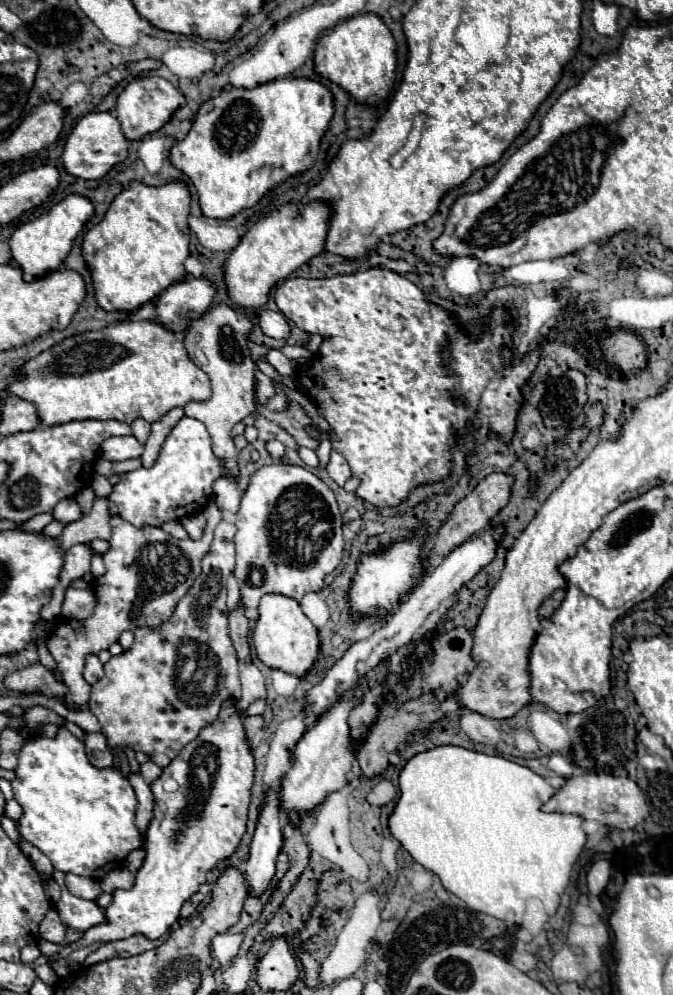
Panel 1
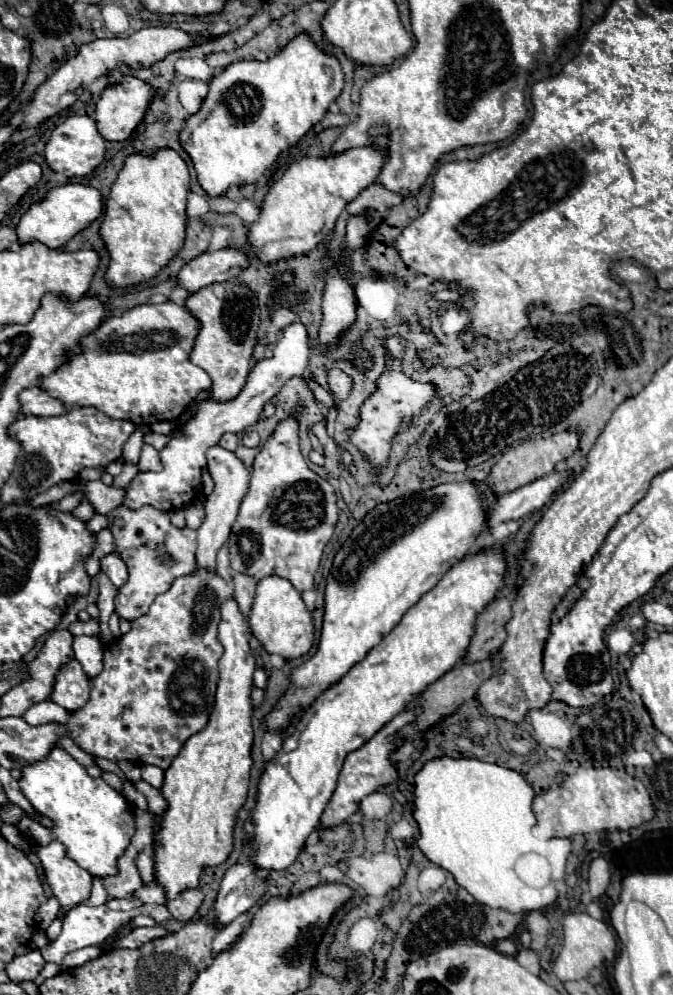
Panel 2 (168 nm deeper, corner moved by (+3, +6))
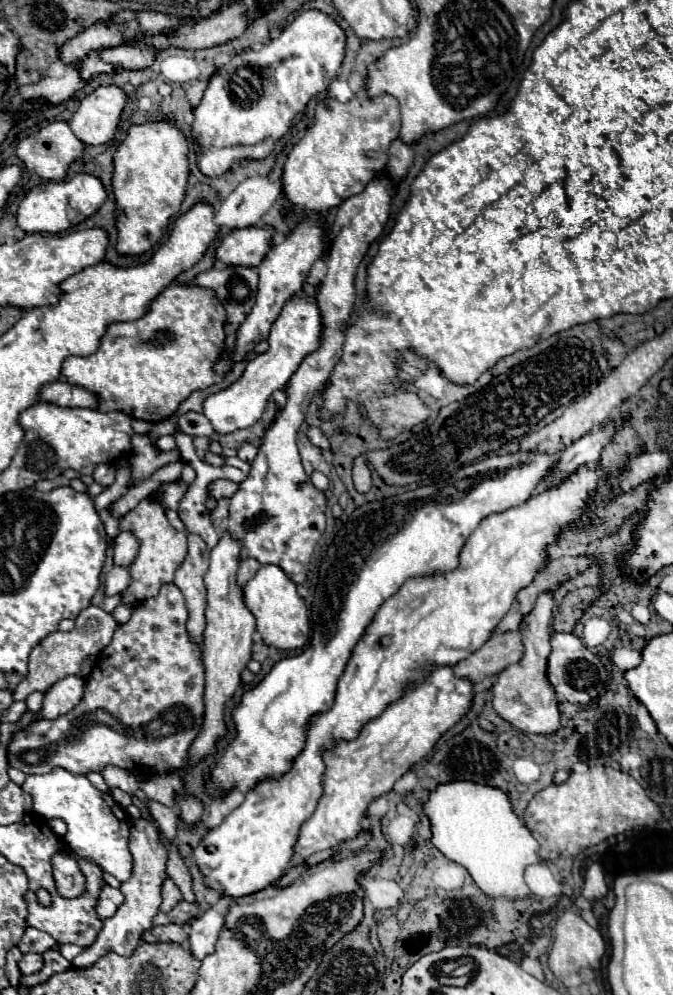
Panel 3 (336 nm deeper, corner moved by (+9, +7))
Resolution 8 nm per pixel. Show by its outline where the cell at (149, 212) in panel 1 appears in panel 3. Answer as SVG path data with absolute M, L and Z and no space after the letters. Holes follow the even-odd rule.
M169 119L165 121L153 121L143 125L131 125L127 131L127 137L119 145L119 149L113 155L115 173L113 173L113 193L117 199L117 229L119 229L119 241L117 251L123 255L141 255L149 251L165 233L169 219L179 213L181 207L181 193L185 199L185 187L189 177L189 145L183 135L183 131Z

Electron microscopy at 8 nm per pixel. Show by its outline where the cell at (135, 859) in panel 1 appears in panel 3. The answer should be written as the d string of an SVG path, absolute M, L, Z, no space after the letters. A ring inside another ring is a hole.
M139 817L133 821L131 837L129 837L129 851L133 855L133 875L129 881L121 883L121 893L125 895L125 901L113 917L103 921L103 929L99 931L95 943L73 959L73 967L87 969L109 951L129 957L141 945L141 935L149 927L153 927L153 917L157 915L159 905L161 905L161 885L167 879L167 871L165 871L167 869L167 849L165 849L165 843L153 819Z

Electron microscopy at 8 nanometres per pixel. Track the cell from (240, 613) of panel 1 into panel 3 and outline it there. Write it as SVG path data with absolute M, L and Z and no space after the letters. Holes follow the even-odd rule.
M243 559L241 565L239 565L239 571L237 571L239 587L243 587L259 571L259 567L261 567L261 563L257 563L255 559Z

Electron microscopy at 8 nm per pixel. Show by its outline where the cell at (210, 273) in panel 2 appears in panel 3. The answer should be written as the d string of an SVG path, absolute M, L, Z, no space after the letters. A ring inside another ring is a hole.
M243 227L227 235L217 247L217 261L225 265L245 265L257 267L265 253L271 249L273 227Z

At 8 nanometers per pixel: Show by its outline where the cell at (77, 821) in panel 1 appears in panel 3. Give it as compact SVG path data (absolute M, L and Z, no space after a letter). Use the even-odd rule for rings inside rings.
M53 769L49 775L29 775L23 783L23 791L33 797L33 811L43 817L59 817L67 823L69 831L65 843L81 857L95 861L103 871L111 873L117 881L125 881L131 875L133 857L127 847L129 819L127 813L113 803L111 795L97 791L87 777L77 777L65 769Z

